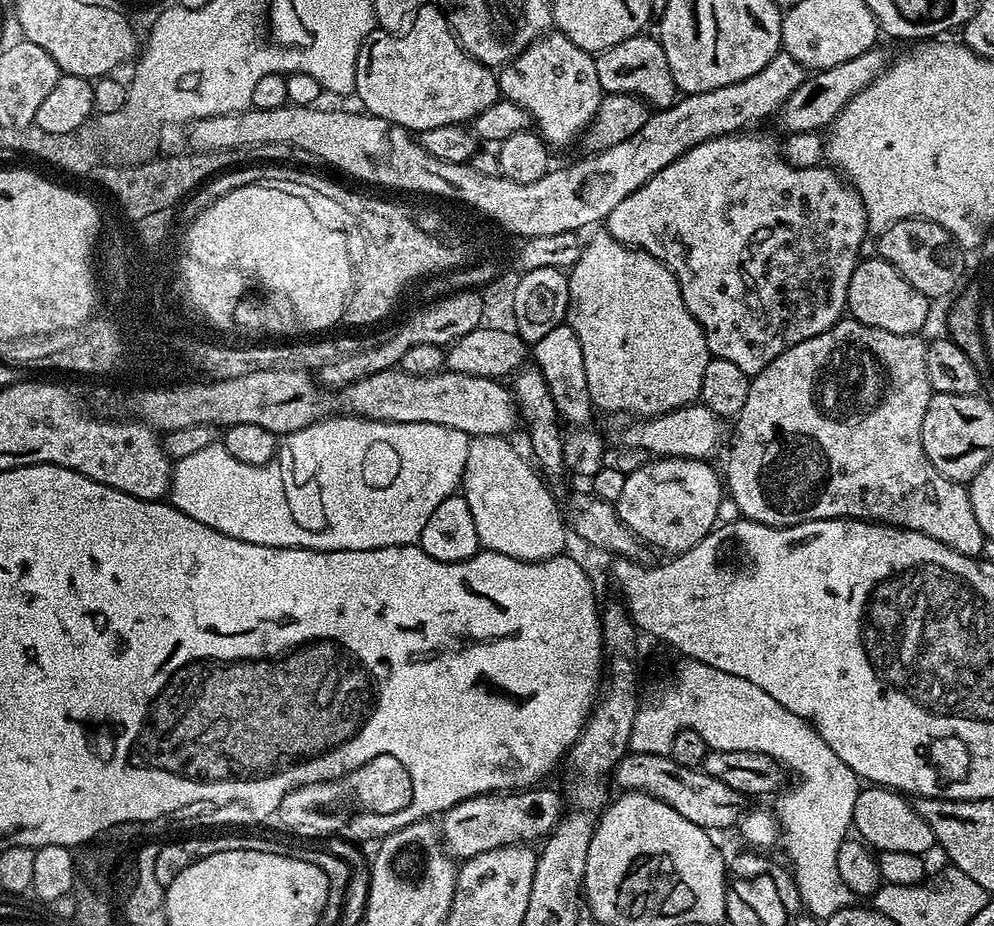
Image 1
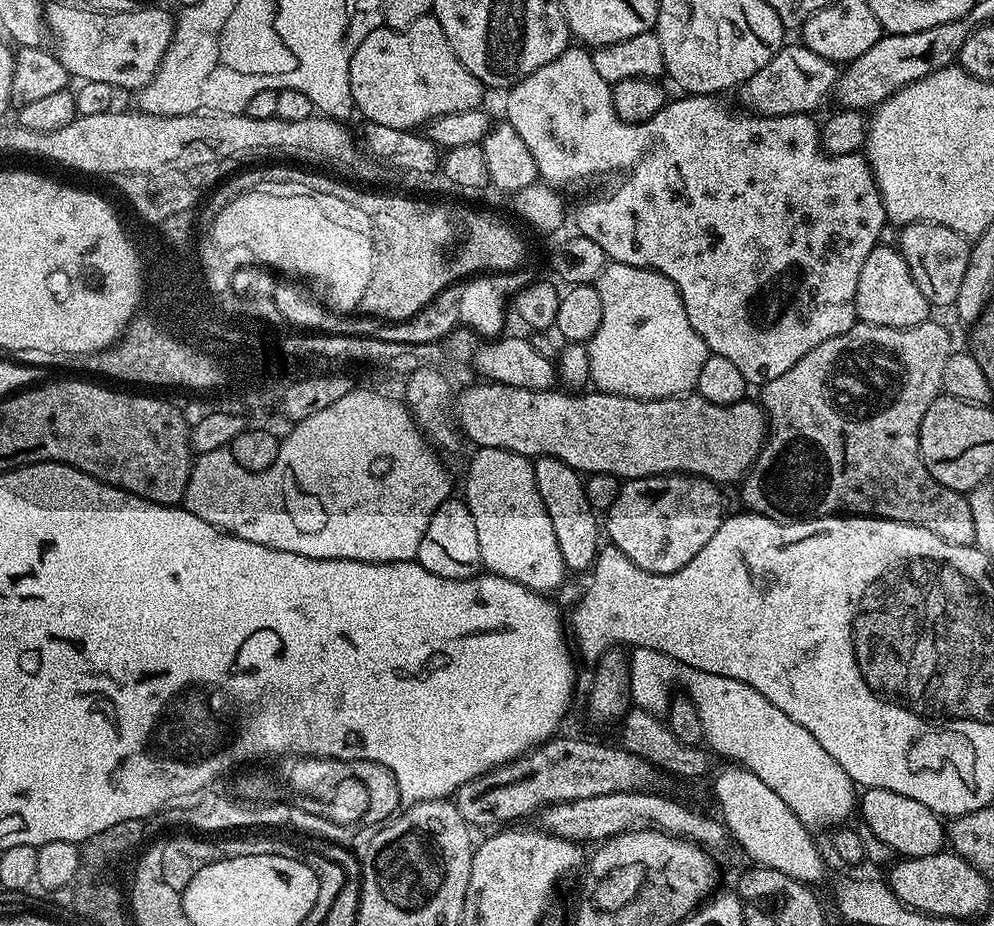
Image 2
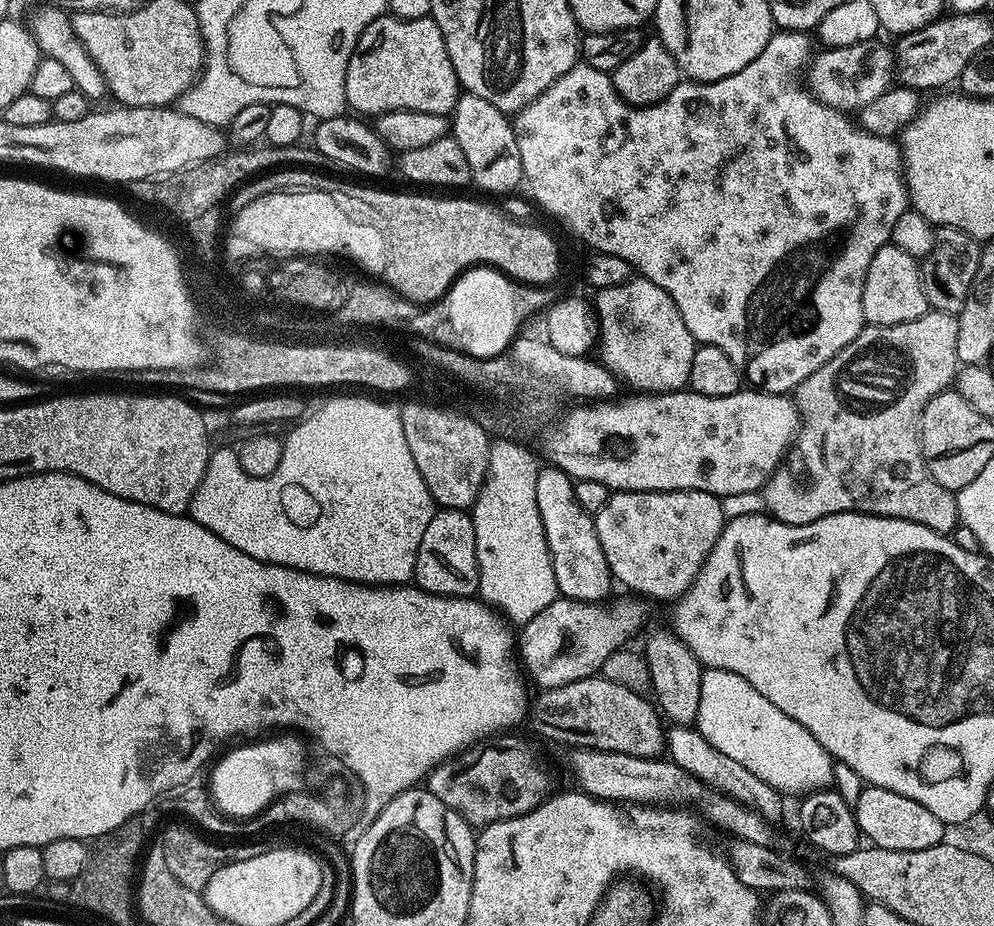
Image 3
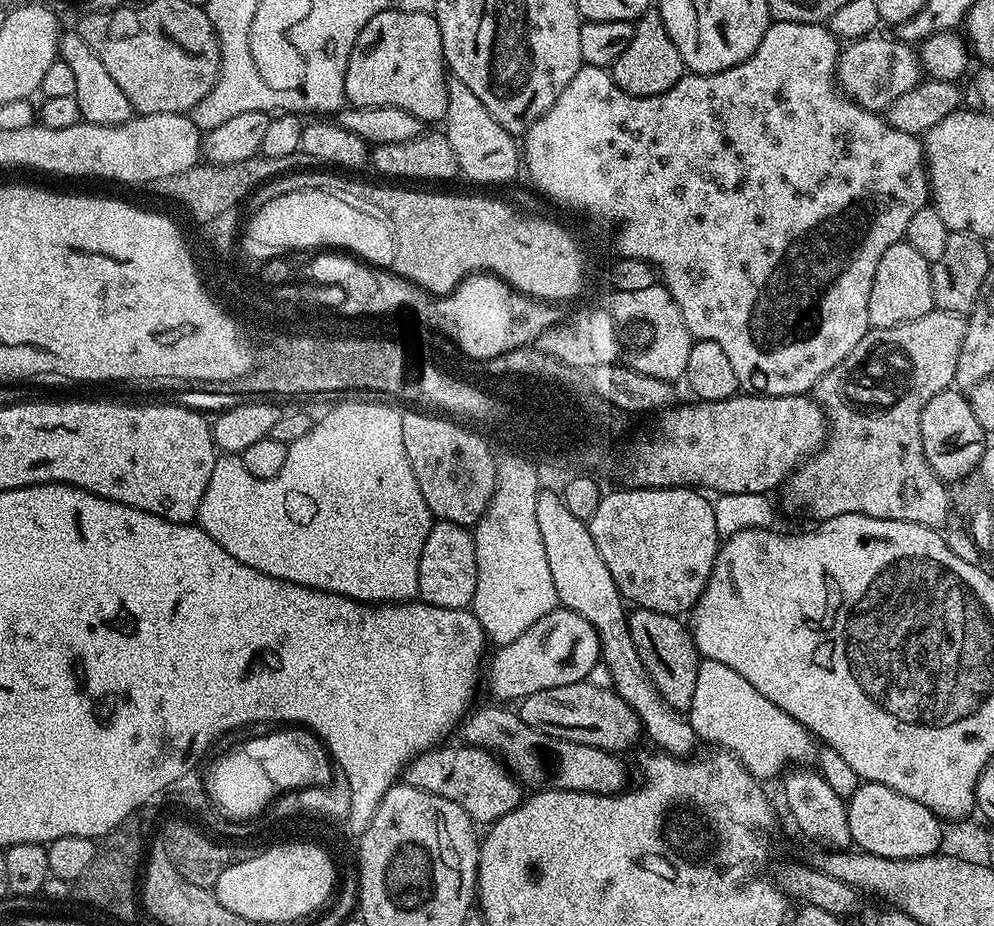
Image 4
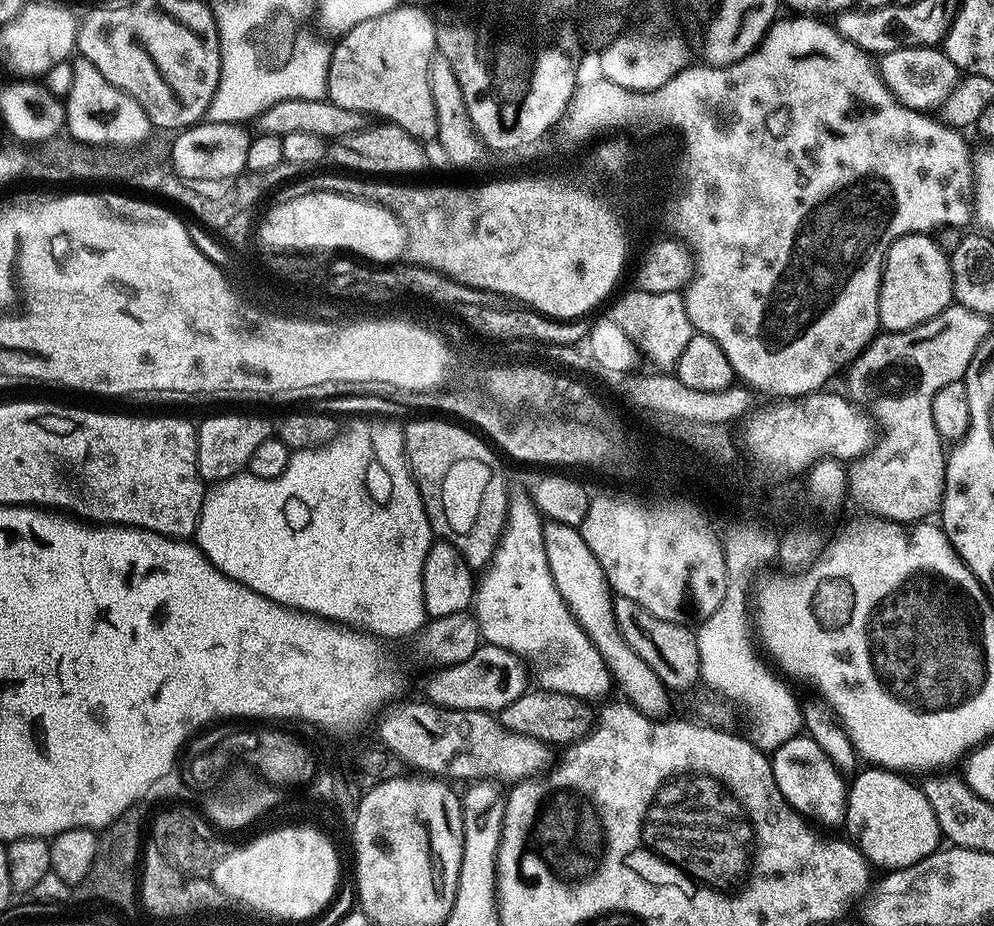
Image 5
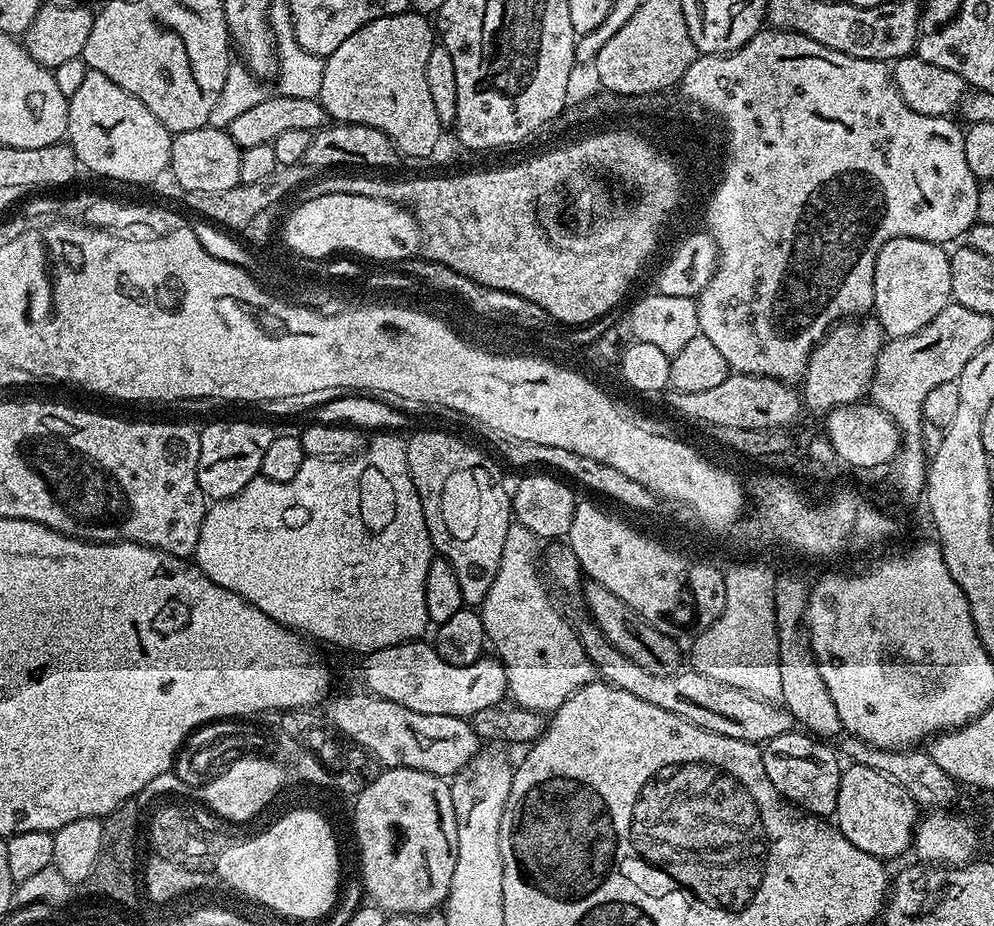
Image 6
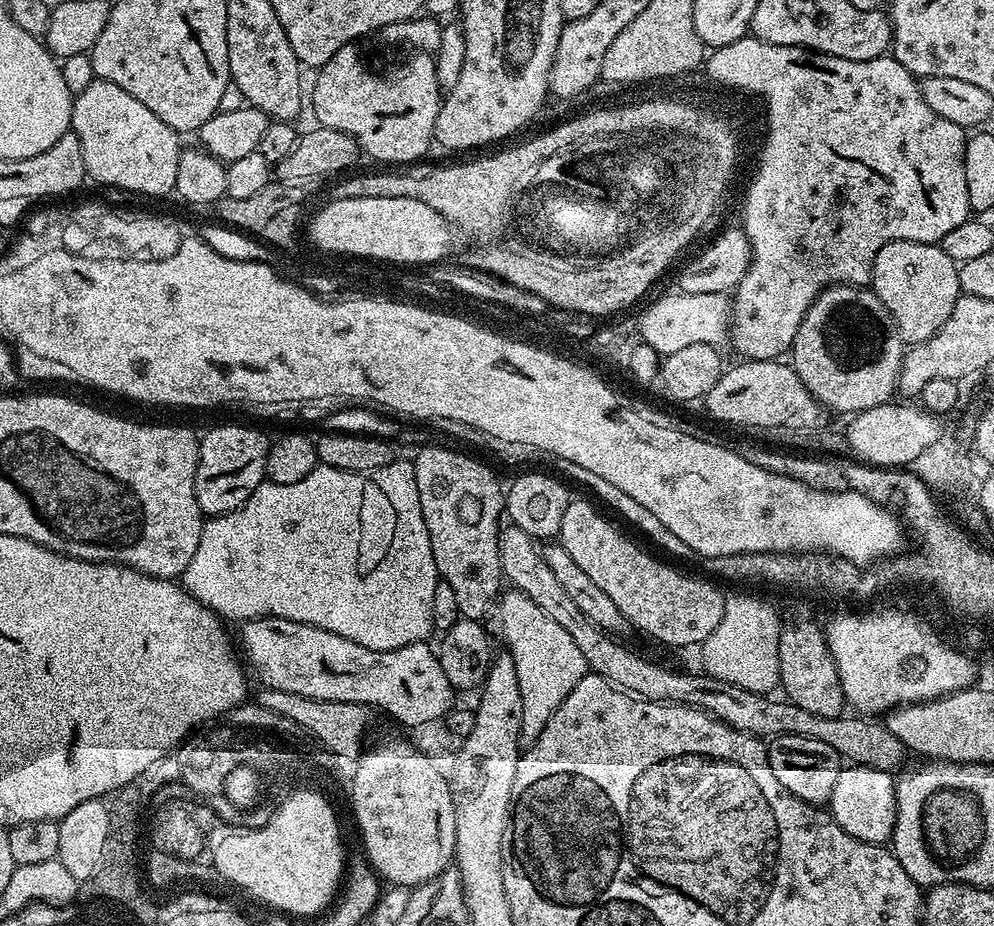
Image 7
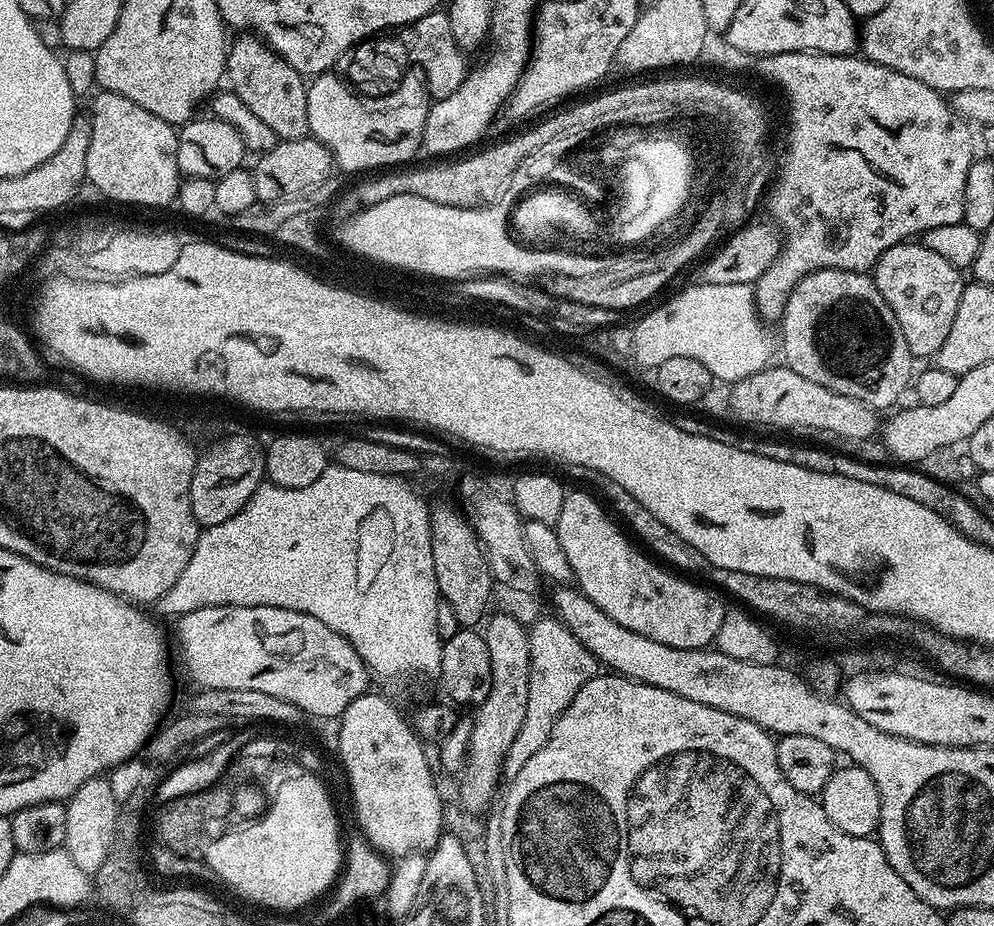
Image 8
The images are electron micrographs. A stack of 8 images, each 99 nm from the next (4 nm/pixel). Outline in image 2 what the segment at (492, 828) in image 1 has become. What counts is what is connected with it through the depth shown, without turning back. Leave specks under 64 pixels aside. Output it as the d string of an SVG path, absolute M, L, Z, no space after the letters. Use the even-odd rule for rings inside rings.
M659 791L619 792L618 794L598 794L598 798L578 798L570 802L549 804L538 813L539 827L543 831L560 836L563 840L573 840L575 844L587 846L591 840L603 842L623 832L654 830L678 836L681 840L691 840L700 845L717 861L723 862L728 851L734 848L734 841L723 819L715 815L703 816L668 796L659 796Z

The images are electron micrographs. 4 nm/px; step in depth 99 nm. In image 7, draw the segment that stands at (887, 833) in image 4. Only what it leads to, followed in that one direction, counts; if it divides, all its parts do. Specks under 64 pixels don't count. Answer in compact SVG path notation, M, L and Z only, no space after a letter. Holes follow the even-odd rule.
M864 764L841 767L830 801L832 817L855 840L887 845L896 822L896 781L893 773L868 768Z

